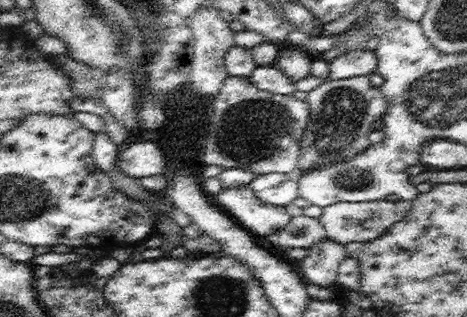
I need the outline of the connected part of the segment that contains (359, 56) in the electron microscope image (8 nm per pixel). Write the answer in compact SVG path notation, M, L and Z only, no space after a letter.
M374 46L365 50L347 51L330 62L329 80L343 80L357 76L369 76L379 72L381 58Z

